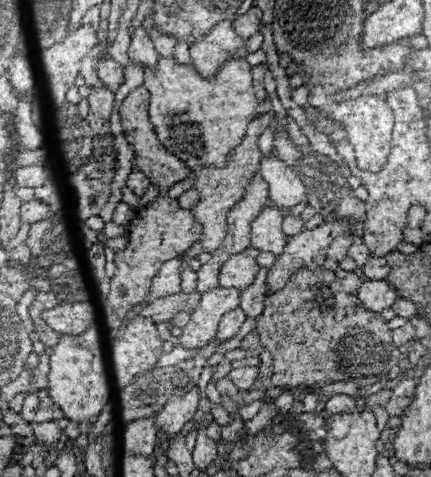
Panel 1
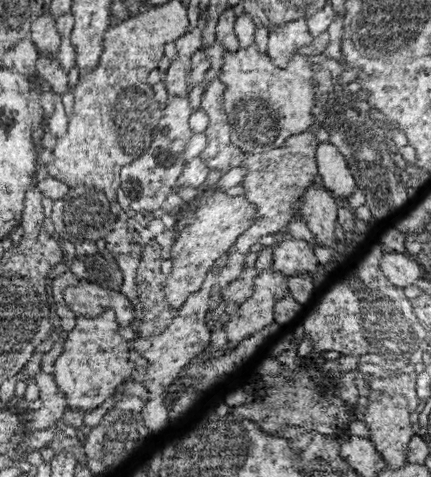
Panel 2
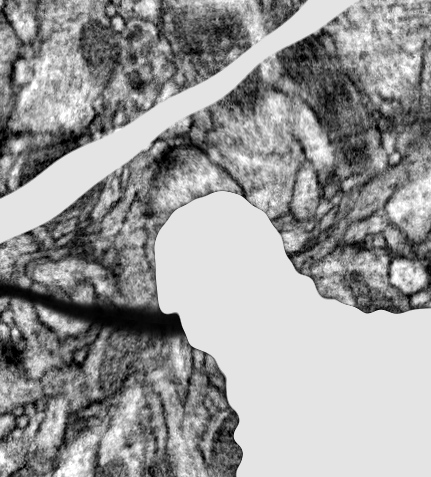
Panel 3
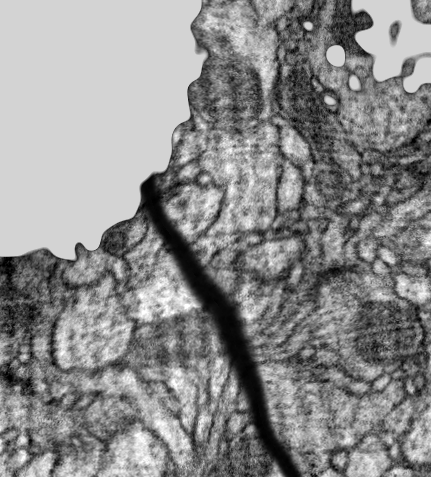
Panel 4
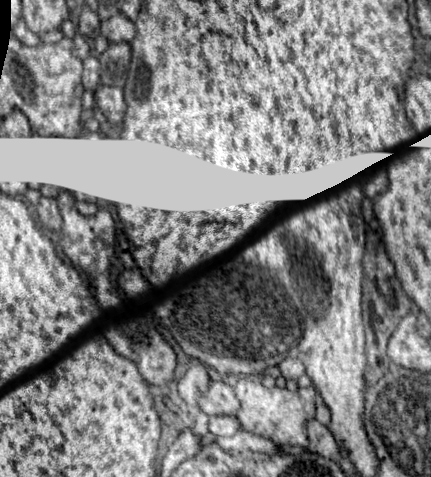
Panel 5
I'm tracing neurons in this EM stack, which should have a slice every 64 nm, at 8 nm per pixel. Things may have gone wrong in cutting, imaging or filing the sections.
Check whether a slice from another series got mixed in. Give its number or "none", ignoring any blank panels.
5

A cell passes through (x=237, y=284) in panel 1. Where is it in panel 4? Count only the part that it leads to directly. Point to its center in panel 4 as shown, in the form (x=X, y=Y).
(x=274, y=259)

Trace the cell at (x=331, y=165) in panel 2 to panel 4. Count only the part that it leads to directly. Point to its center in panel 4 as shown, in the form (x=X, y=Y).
(x=293, y=146)

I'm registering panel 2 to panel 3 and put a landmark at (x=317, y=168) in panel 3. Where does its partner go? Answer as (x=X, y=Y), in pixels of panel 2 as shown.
(x=330, y=184)

